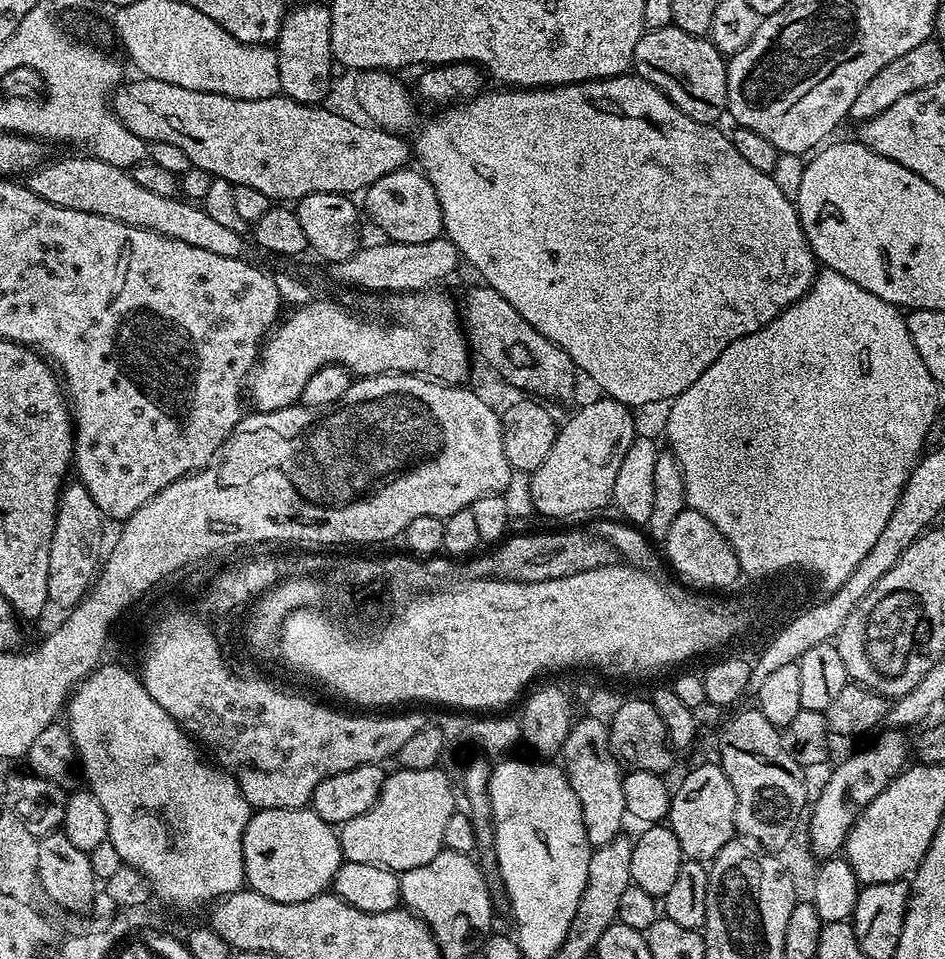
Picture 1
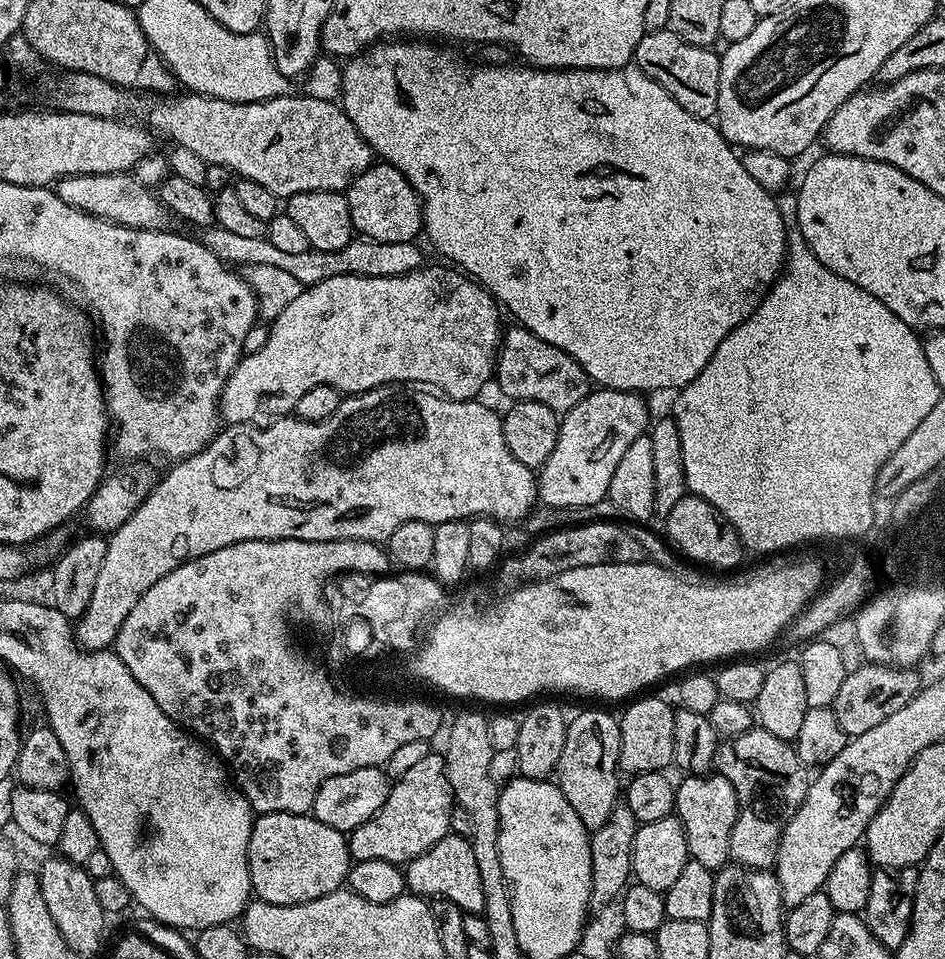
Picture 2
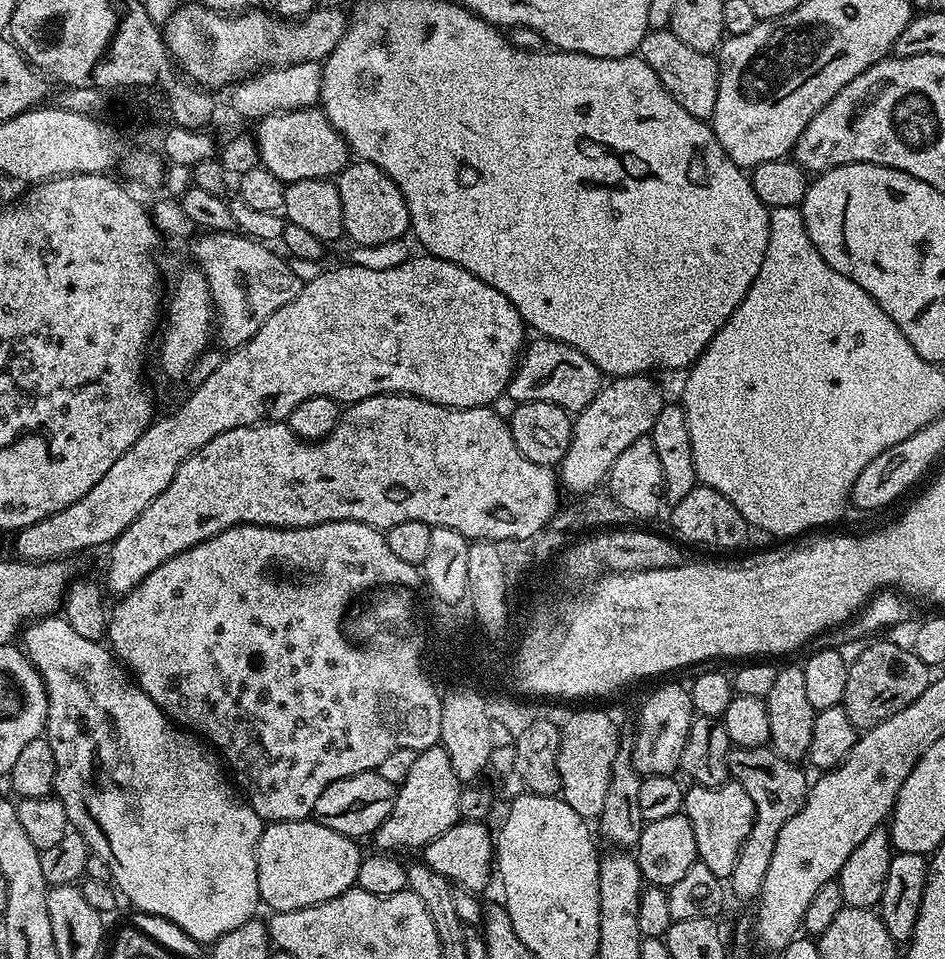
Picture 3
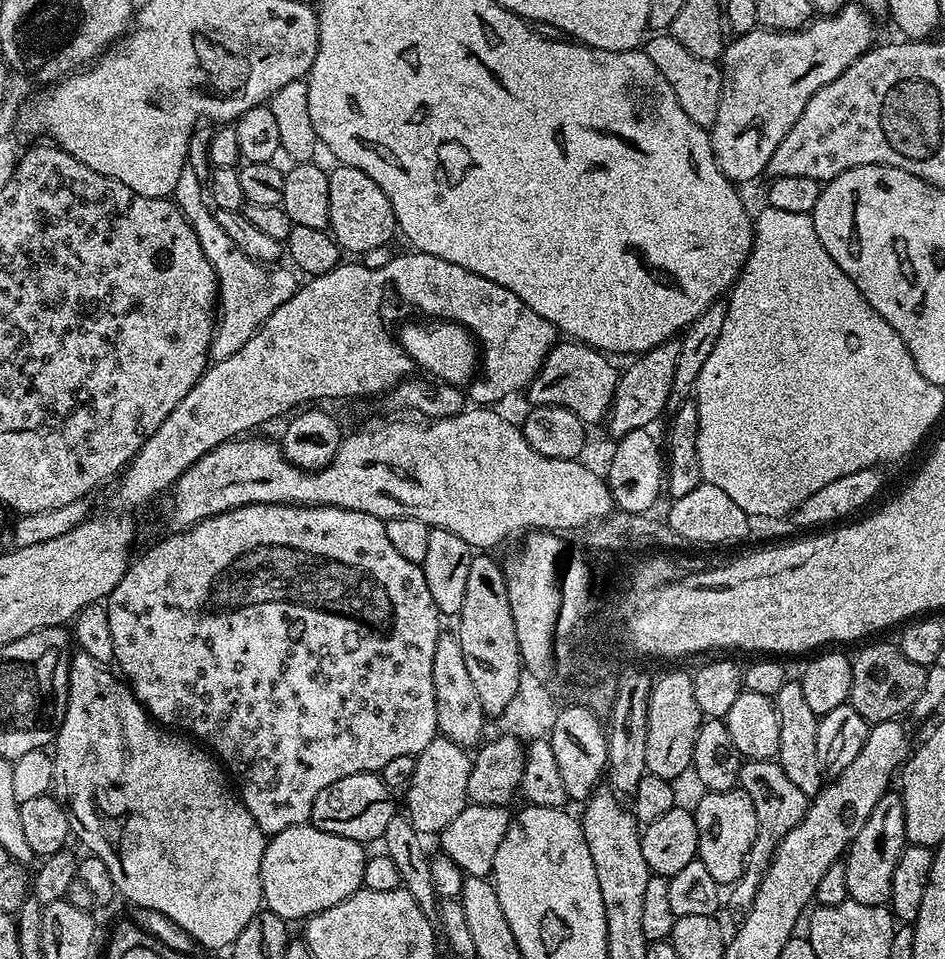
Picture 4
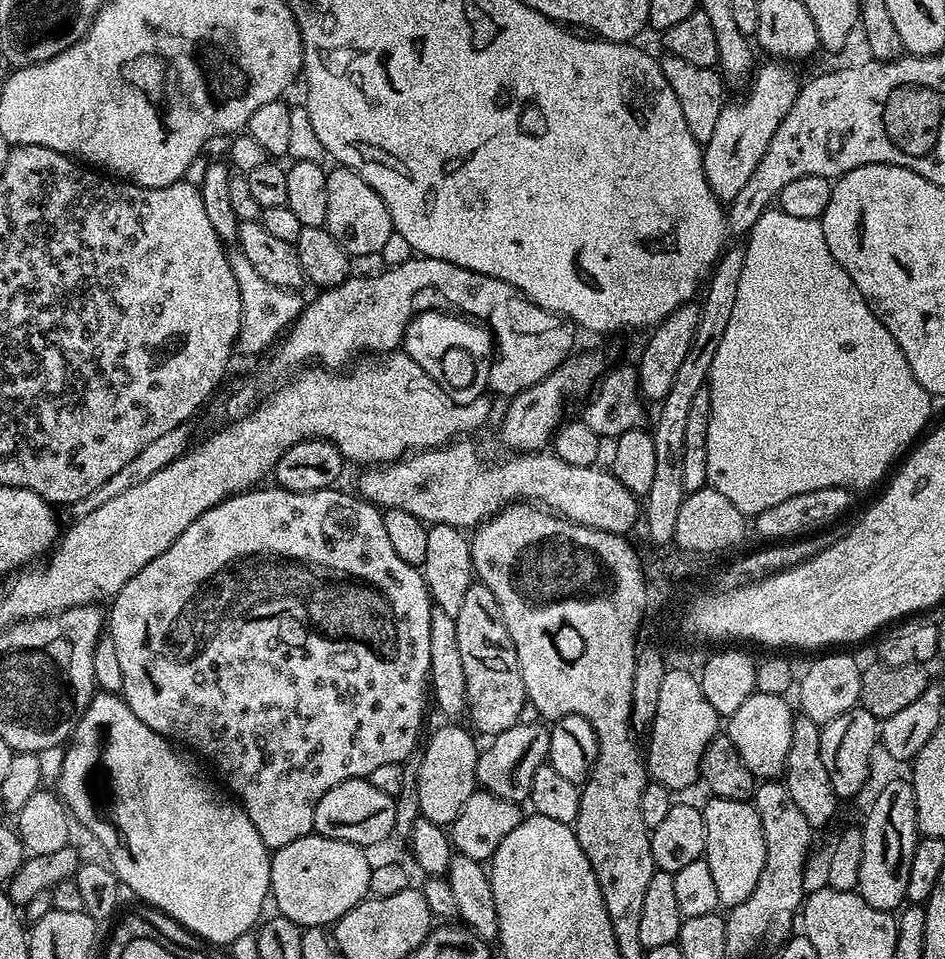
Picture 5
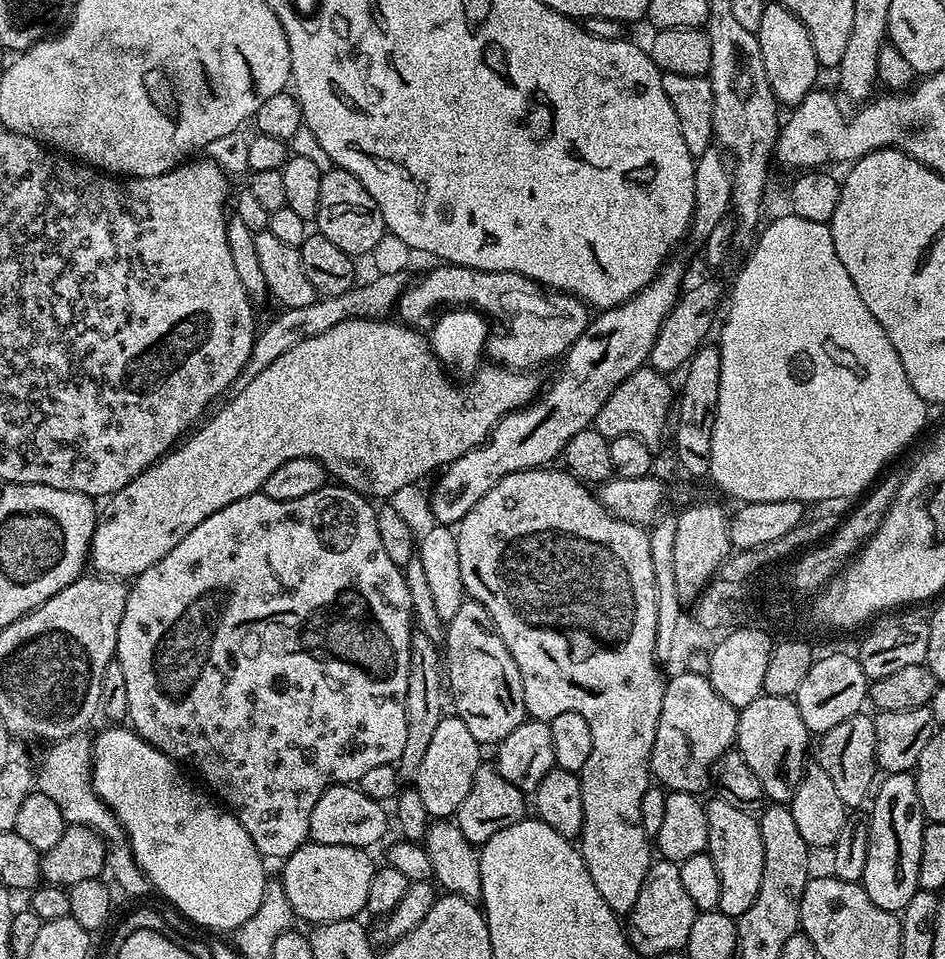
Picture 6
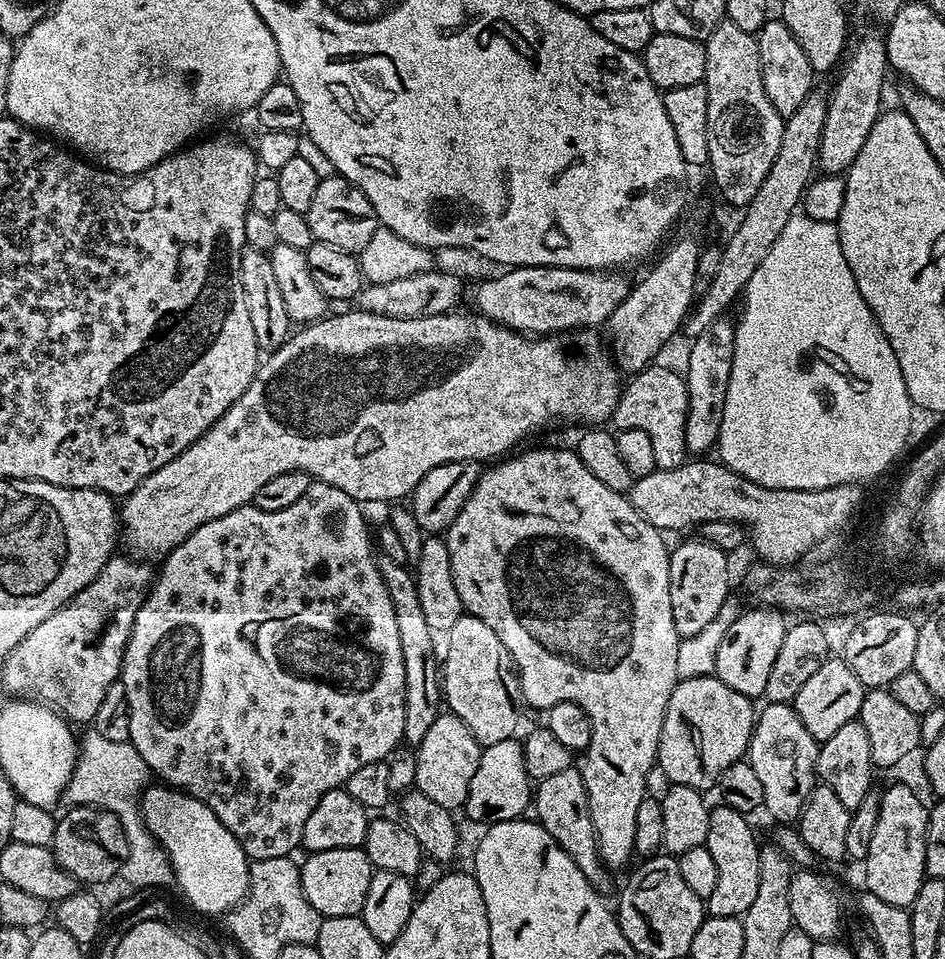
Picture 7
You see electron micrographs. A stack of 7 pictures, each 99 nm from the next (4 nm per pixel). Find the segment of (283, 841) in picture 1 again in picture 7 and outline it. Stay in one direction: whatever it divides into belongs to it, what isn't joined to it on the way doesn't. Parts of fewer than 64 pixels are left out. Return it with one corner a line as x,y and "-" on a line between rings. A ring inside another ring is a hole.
363,848
322,850
311,853
308,861
300,864
300,885
306,894
306,902
318,910
320,917
360,916
364,911
366,890
370,890
373,874
372,863

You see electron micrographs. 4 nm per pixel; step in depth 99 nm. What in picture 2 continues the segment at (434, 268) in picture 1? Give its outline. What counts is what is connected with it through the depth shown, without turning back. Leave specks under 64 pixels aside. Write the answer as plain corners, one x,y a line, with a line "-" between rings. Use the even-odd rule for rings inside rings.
219,226
199,229
198,239
210,254
232,266
279,266
287,270
291,276
305,286
317,284
326,278
334,278
342,274
358,274
359,276
397,276
421,267
419,243
416,242
378,242
367,238
354,238
342,250
318,250
307,248
302,254
285,254
270,242
267,236
262,238
245,238

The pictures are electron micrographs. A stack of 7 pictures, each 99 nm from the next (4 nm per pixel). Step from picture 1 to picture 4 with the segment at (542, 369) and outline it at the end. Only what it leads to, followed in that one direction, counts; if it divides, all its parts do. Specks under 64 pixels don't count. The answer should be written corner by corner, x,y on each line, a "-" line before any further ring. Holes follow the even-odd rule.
558,342
544,359
544,365
540,367
539,374
528,385
526,396
529,396
533,400
531,403
536,406
549,404
570,410
586,426
592,426
592,424
598,423
600,419
601,423
609,415
618,379
618,368
615,368
608,360
611,359
605,353
597,352
595,348
589,348
583,342

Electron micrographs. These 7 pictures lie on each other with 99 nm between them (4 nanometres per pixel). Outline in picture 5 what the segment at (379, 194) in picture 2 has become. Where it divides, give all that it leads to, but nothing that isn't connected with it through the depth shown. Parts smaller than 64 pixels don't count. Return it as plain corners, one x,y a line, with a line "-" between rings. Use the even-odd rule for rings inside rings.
336,166
333,169
328,172
326,178
326,222
324,227
346,249
349,257
357,258
356,256
372,255
375,257
382,252
386,240
393,233
390,210
386,206
386,202
382,202
380,195
357,172
343,166

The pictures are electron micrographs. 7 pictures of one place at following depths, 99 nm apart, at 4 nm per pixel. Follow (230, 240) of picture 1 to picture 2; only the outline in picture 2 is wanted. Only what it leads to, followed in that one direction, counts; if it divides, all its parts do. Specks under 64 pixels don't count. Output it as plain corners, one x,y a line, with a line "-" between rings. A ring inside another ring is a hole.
126,172
63,176
56,181
54,191
58,194
58,198
62,198
62,202
66,202
66,206
74,206
86,214
108,220
112,224
151,232
159,232
169,227
170,213
159,195
143,180

